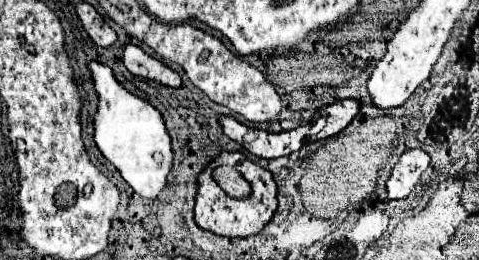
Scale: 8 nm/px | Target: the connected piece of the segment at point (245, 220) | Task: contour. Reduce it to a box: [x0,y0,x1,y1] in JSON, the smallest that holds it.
[195,151,277,237]

